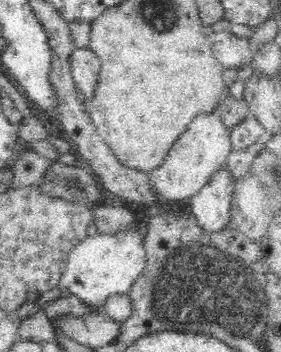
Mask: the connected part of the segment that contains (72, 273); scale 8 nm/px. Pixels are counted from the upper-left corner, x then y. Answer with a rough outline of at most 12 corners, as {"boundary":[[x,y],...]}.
{"boundary":[[140,223],[86,235],[58,284],[100,309],[145,268]]}

